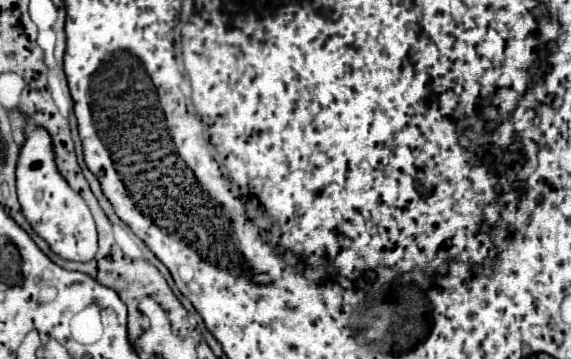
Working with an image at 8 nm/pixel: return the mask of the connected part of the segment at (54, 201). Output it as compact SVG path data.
M31 128L23 142L17 164L17 194L27 222L57 256L87 262L97 254L97 230L93 216L83 198L61 178L53 156L51 136L43 128Z

